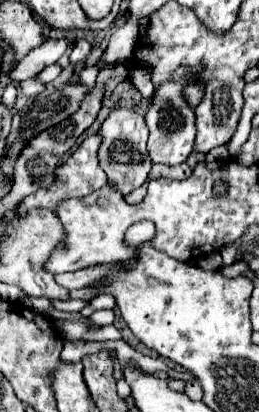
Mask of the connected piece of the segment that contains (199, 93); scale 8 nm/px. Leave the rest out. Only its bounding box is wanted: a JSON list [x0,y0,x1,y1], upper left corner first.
[184,85,205,108]

